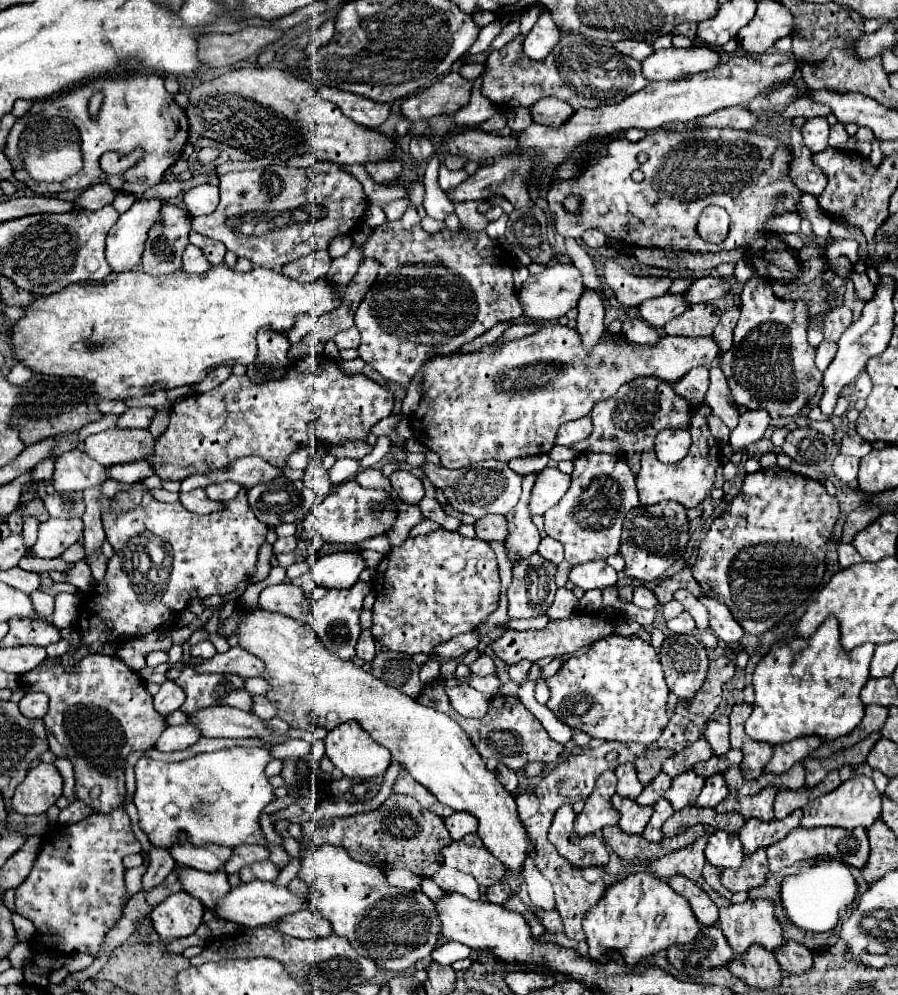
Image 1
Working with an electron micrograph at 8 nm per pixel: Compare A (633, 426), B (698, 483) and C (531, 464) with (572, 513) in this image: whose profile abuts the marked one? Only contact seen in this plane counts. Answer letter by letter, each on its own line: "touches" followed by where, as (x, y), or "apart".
A: touches (616, 455)
B: touches (637, 490)
C: apart

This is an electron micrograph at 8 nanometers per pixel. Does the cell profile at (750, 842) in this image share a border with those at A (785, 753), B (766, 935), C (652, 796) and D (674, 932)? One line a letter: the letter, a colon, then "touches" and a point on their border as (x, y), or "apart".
A: apart
B: apart
C: apart
D: apart

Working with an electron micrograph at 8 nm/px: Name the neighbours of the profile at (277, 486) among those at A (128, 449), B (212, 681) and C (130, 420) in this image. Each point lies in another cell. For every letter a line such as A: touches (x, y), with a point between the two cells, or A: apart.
A: apart
B: apart
C: apart

